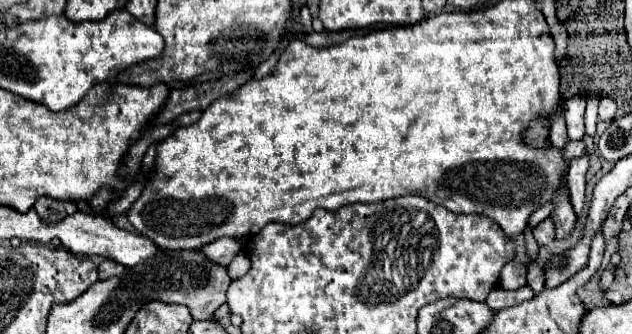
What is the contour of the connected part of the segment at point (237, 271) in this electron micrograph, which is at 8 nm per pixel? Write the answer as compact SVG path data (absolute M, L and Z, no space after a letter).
M246 252L238 254L238 256L228 264L228 272L230 272L230 278L232 278L232 280L244 276L248 270L250 270L250 258L248 258Z

